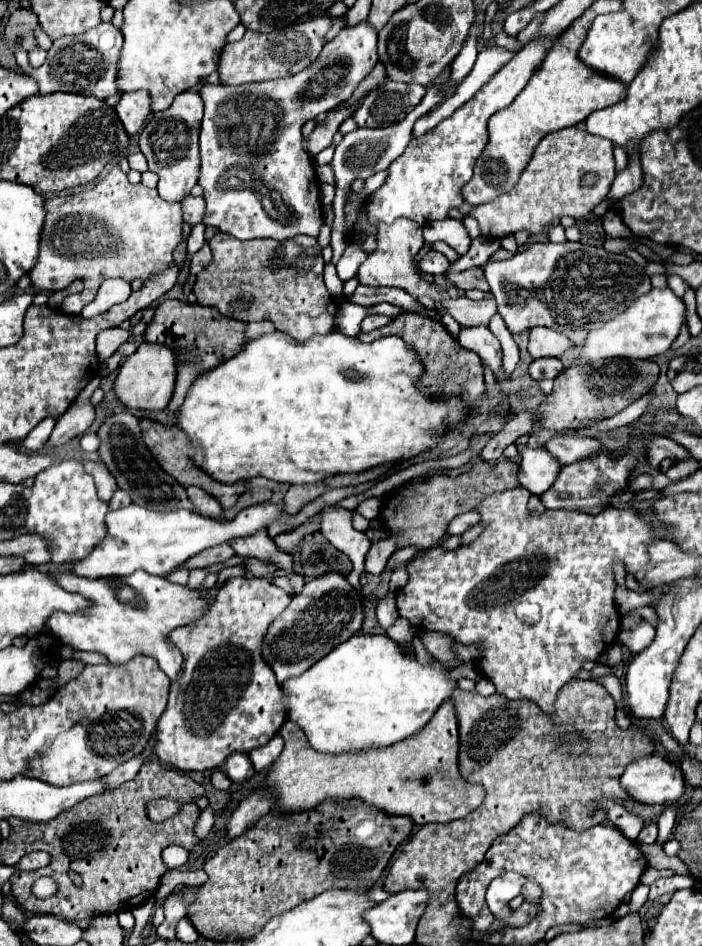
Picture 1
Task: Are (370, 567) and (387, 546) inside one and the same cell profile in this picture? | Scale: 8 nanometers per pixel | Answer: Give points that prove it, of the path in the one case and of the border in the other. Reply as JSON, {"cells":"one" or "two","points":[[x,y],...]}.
{"cells":"one","points":[[379,561]]}

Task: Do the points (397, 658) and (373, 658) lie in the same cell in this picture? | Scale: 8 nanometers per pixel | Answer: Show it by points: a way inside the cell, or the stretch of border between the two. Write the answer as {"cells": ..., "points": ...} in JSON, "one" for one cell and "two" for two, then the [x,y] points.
{"cells":"one","points":[[385,663]]}

